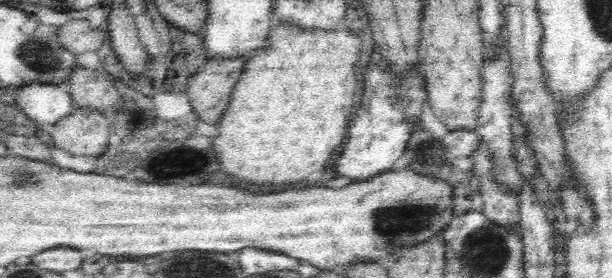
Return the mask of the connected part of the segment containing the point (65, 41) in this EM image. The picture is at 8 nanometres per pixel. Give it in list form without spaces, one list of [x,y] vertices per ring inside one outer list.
[[[86,19],[67,21],[58,28],[57,34],[60,45],[76,55],[106,47],[102,29],[94,30]]]

